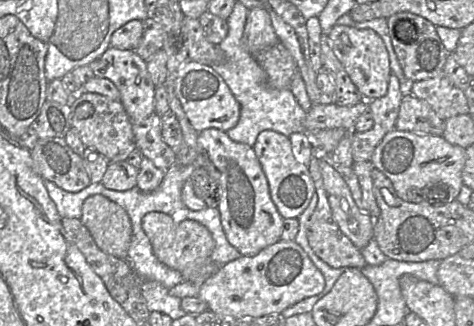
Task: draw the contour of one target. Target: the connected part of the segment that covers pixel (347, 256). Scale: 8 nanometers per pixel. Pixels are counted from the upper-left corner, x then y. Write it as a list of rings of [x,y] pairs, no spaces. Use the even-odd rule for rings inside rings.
[[[313,156],[308,164],[309,174],[314,182],[315,193],[318,196],[317,206],[307,222],[306,235],[308,243],[316,256],[332,268],[361,269],[366,266],[361,250],[357,249],[354,244],[341,232],[332,217],[328,196],[323,186],[320,160],[320,157]]]

